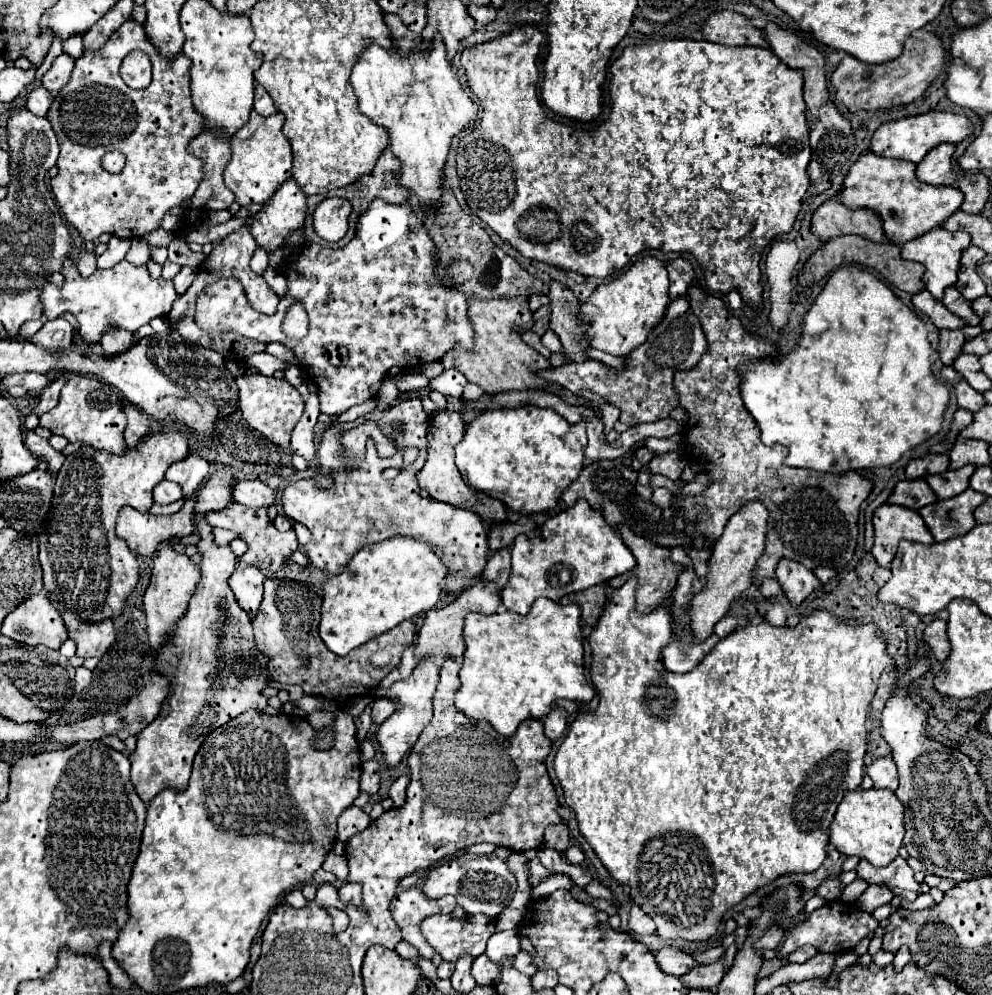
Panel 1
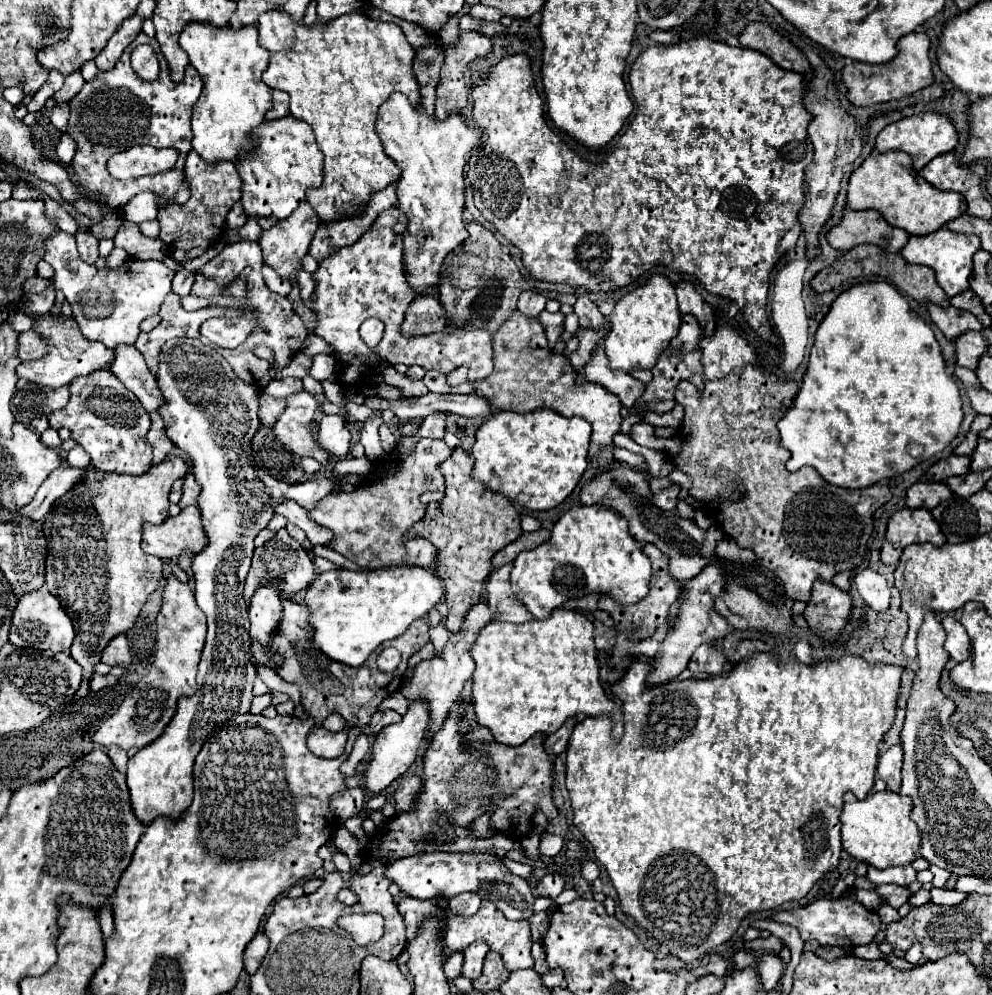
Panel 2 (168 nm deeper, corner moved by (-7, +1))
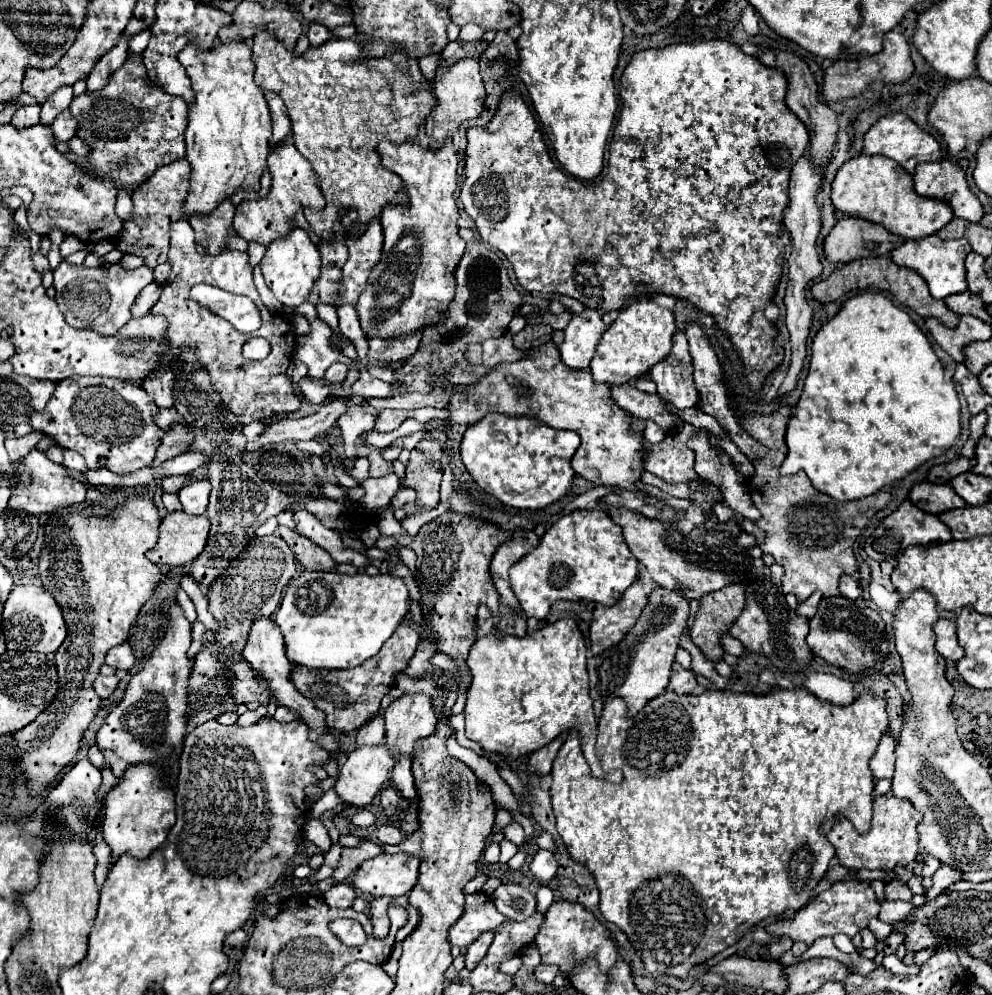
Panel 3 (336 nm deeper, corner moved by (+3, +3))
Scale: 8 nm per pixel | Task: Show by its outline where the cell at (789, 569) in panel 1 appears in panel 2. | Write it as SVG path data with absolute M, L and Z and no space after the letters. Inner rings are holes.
M816 581L812 587L812 597L806 605L804 619L810 629L824 641L836 641L850 621L852 597L846 591L830 583Z

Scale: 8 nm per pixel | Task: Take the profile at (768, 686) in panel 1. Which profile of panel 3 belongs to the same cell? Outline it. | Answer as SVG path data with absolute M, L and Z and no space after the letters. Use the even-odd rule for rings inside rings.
M770 687L768 693L734 693L722 689L708 689L702 695L678 695L676 691L664 691L662 695L648 701L646 707L634 717L628 715L624 699L614 697L610 703L604 705L602 717L598 719L598 753L606 775L594 777L590 773L590 765L584 759L580 735L576 729L568 733L564 745L554 759L554 767L550 773L550 795L556 815L556 827L572 859L586 863L586 867L596 877L596 885L600 889L600 913L604 915L604 919L616 923L632 943L638 941L640 945L648 945L648 951L640 951L648 975L674 975L686 979L688 971L694 965L704 963L708 957L736 943L742 937L740 933L748 931L754 923L772 915L782 915L788 909L800 909L808 903L812 889L824 877L828 863L834 857L834 847L826 839L826 835L834 827L836 813L848 817L854 823L856 831L868 831L874 799L874 777L868 769L868 759L876 751L878 741L886 729L886 699L872 695L872 691L864 691L852 705L844 707L822 701L804 687ZM680 877L684 877L692 887L682 887Z

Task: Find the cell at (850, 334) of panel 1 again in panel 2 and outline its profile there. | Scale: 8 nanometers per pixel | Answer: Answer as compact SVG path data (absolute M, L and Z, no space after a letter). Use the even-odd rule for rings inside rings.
M872 281L858 283L838 295L820 323L804 383L800 385L794 405L778 421L778 429L782 445L792 453L786 463L788 471L810 465L824 481L836 487L862 489L882 479L902 475L920 461L944 451L958 435L962 415L958 385L954 377L946 373L940 345L932 329L910 309L908 301L890 283Z

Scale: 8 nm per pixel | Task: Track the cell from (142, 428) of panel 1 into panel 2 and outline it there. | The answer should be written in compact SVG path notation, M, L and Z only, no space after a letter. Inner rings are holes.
M152 413L150 417L152 417L152 429L148 431L146 439L148 439L150 445L154 447L154 463L158 465L158 463L162 463L162 461L170 455L174 443L172 443L172 441L168 439L168 435L166 435L164 419L162 419L158 413Z

